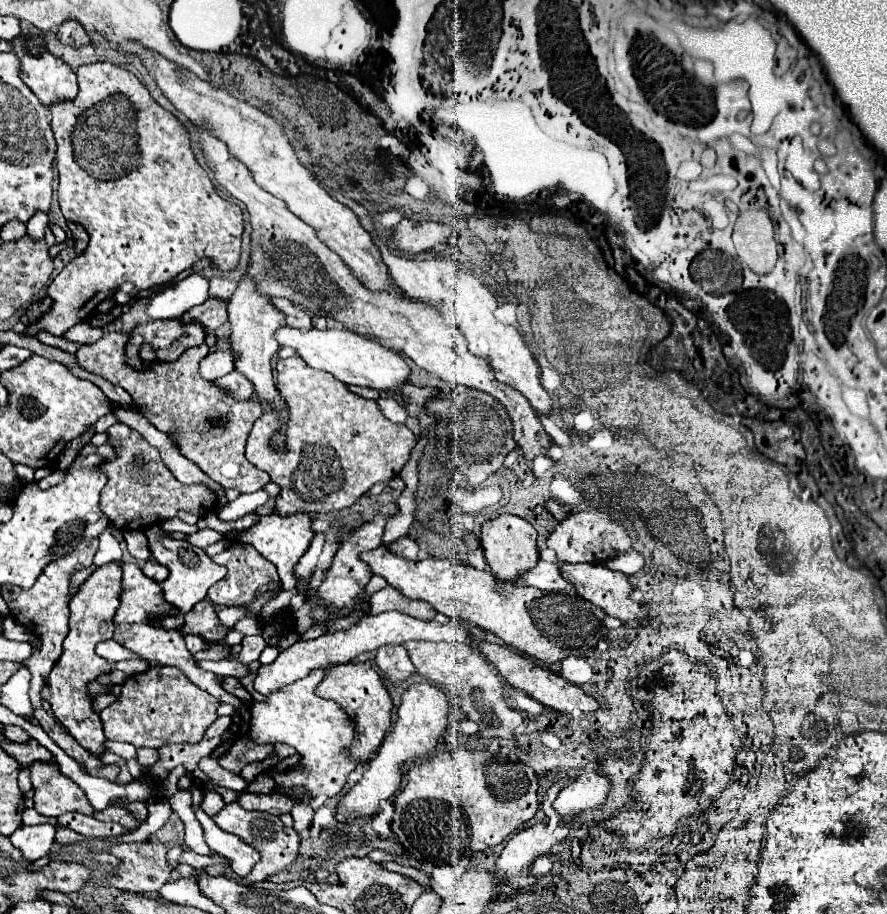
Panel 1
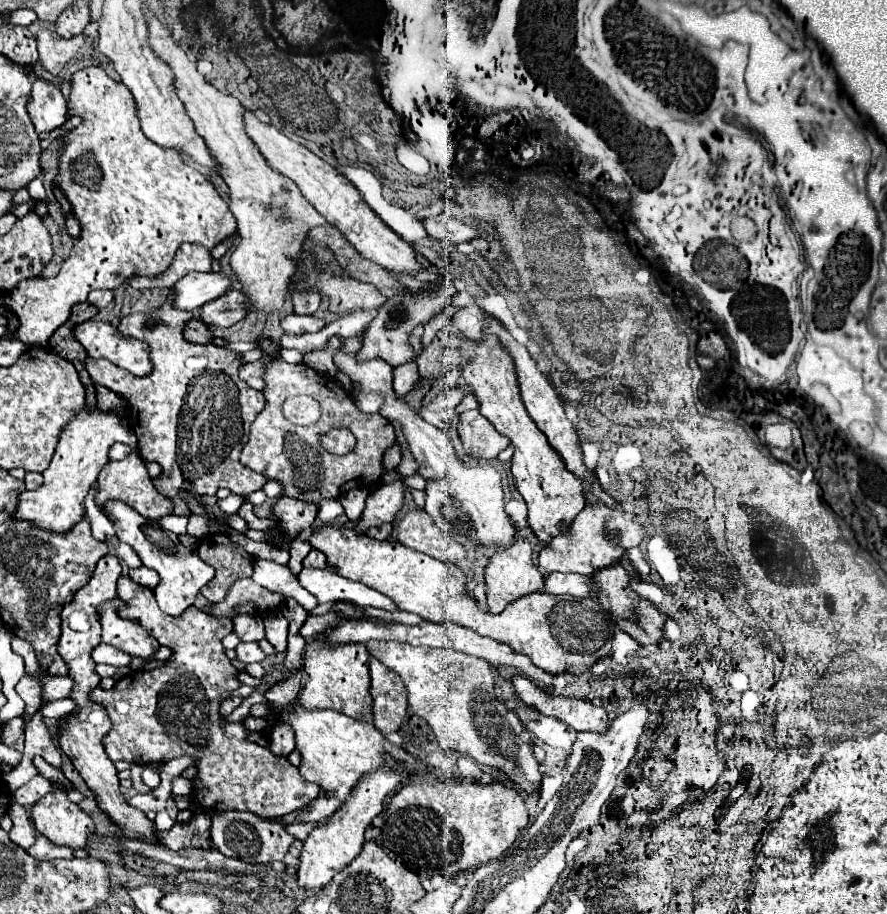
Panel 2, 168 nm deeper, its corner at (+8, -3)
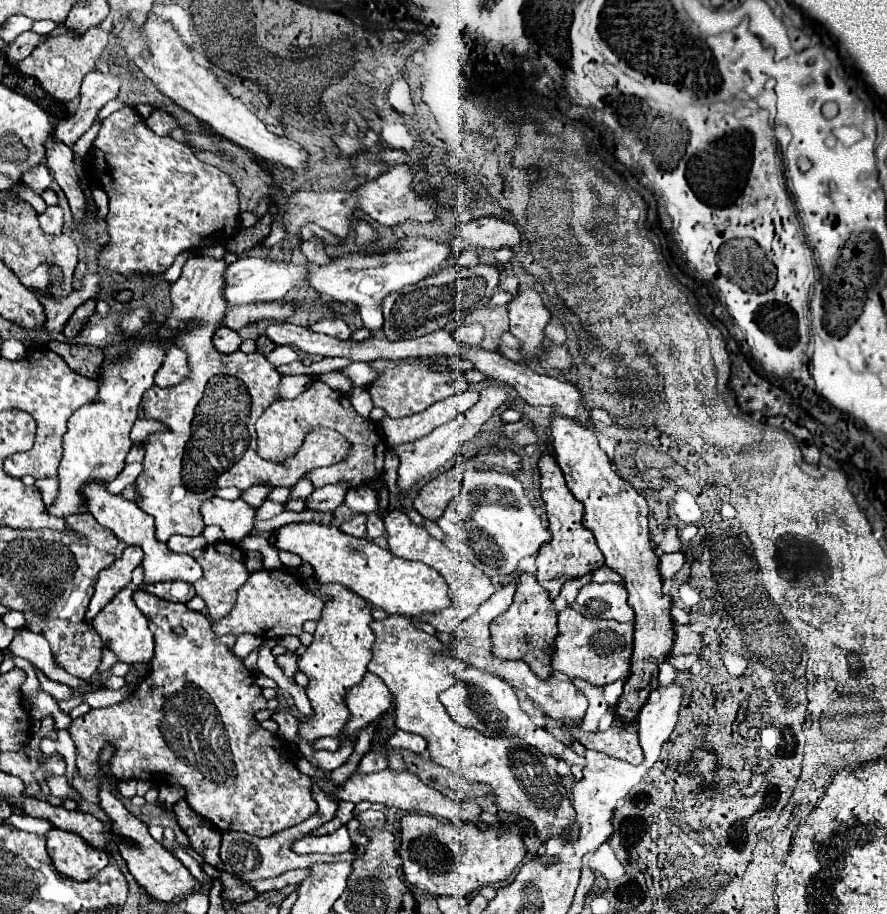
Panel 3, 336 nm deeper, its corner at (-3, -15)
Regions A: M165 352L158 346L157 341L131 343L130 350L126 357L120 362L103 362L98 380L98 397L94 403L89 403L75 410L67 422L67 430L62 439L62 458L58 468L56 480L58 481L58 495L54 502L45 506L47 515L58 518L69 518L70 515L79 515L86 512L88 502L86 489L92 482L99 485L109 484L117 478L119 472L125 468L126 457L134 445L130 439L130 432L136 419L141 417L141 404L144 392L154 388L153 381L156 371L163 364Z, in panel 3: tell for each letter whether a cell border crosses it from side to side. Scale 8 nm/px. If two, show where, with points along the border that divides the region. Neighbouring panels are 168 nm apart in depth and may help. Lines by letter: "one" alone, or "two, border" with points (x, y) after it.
A: one

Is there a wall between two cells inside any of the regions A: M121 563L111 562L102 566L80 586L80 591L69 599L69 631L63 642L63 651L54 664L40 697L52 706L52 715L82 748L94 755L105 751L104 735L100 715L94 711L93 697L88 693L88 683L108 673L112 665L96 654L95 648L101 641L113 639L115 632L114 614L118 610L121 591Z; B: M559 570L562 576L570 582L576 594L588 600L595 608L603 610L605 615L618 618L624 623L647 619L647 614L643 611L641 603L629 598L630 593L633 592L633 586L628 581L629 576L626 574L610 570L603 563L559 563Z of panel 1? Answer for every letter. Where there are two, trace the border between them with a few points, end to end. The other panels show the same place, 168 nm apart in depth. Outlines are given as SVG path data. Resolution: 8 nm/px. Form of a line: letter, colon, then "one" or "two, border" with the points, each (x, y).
A: one
B: one

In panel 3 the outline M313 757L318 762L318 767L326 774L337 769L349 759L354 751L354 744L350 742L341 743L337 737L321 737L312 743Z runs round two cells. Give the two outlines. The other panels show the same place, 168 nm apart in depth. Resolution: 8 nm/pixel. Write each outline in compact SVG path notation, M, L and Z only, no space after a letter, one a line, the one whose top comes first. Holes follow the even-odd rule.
M321 737L319 739L315 739L312 743L313 750L315 751L331 751L334 753L336 750L339 750L339 747L341 747L341 741L337 737Z
M350 742L341 743L339 750L332 753L331 751L315 751L313 750L313 757L318 762L318 767L324 770L326 774L337 769L349 759L351 753L354 751L354 744Z

